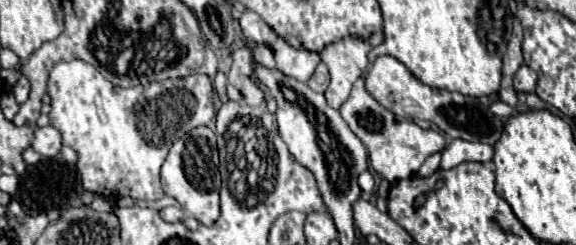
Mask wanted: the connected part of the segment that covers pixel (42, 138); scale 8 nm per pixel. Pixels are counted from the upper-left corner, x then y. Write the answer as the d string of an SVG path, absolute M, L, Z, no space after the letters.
M51 125L41 127L35 131L35 139L33 139L33 149L43 155L43 157L57 157L61 153L63 141L61 141L61 133L57 133L57 129L53 129Z

